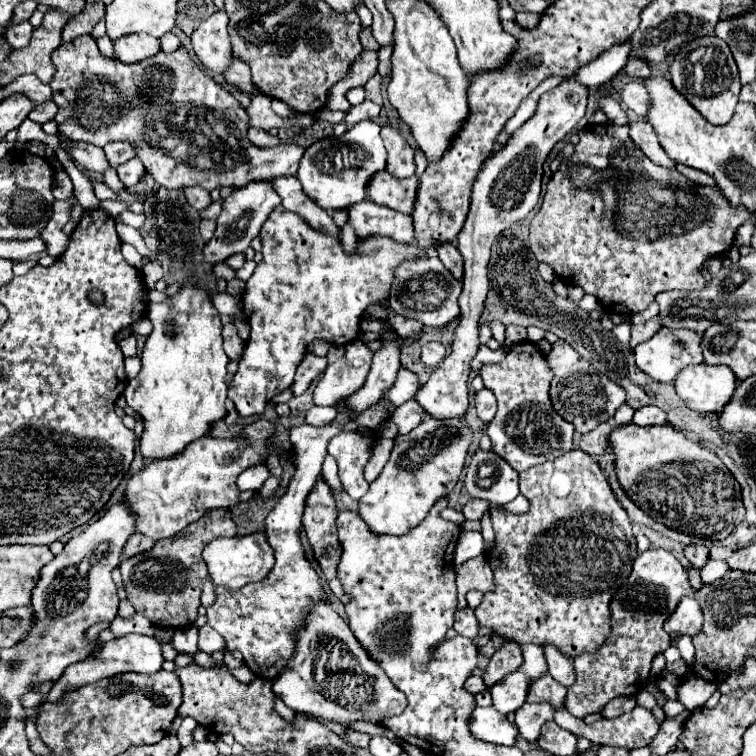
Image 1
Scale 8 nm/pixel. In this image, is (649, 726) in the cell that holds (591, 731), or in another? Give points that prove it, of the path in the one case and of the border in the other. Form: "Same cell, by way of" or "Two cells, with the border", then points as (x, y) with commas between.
Same cell, by way of (614, 740)

